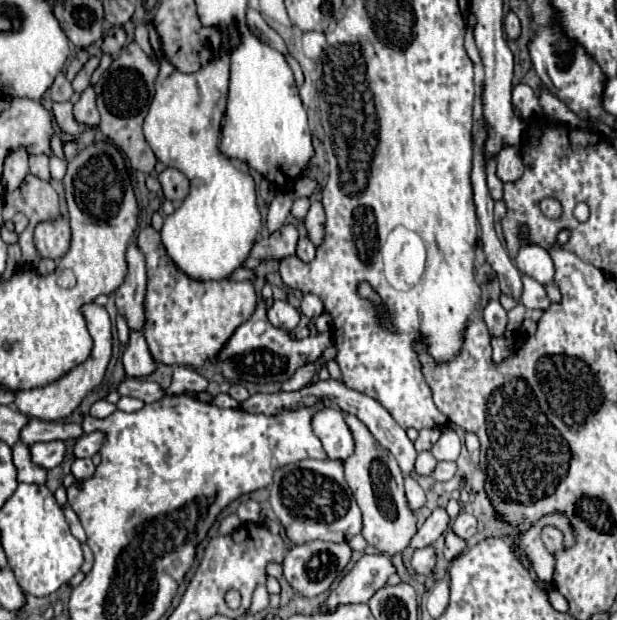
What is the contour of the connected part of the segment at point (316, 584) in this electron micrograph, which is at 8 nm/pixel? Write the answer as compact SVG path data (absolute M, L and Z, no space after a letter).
M310 541L304 545L292 545L282 567L284 567L284 577L288 583L296 589L298 595L304 597L316 597L332 585L332 581L344 571L352 557L352 549L348 543L334 543L334 541Z

